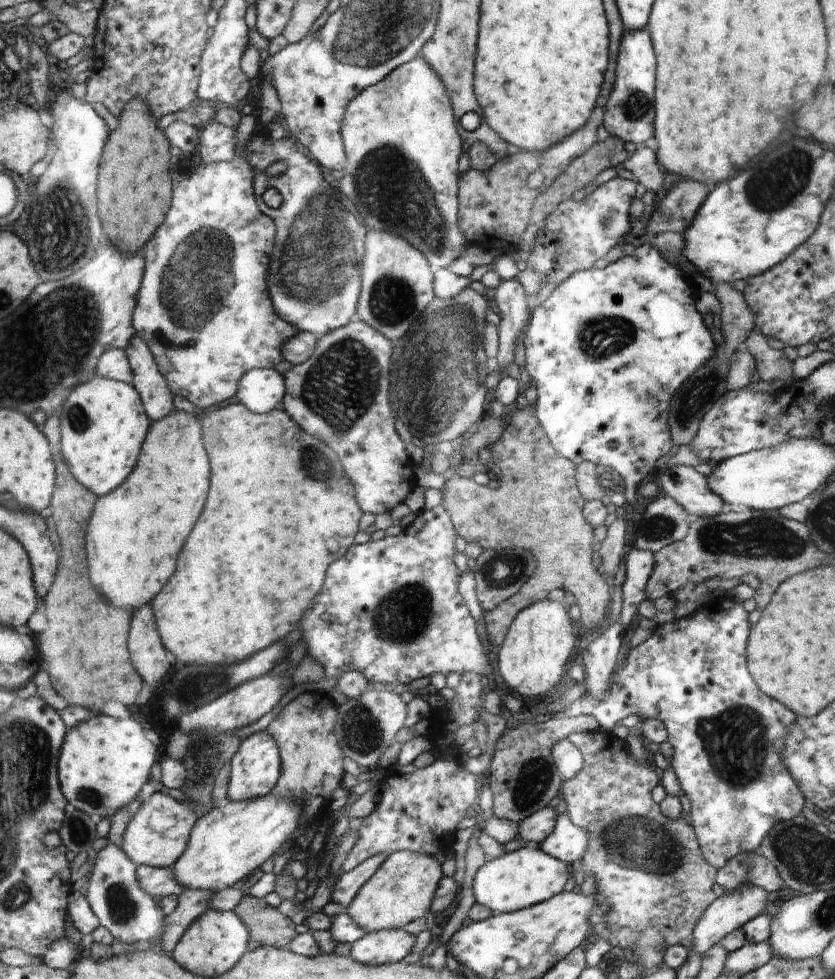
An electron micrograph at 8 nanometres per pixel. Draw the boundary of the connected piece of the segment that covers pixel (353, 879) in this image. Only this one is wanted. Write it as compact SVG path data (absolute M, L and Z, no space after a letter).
M388 854L374 855L366 859L364 863L352 871L340 875L333 888L332 898L334 902L347 907L353 900L362 885L376 872L379 864Z

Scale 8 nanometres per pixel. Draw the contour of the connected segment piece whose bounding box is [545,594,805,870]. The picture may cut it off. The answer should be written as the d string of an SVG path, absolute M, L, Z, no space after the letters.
M721 594L720 598L714 598L714 602L698 608L700 610L692 612L692 618L684 615L671 623L658 624L648 639L631 649L626 664L616 668L611 692L606 698L593 699L586 694L571 706L564 706L560 693L550 698L545 706L567 717L592 714L600 729L609 733L616 722L627 716L662 721L668 733L667 741L674 748L668 766L676 774L683 794L690 800L691 813L687 818L694 827L705 859L718 870L737 854L754 852L776 823L800 815L805 798L781 757L787 730L797 716L786 706L762 694L746 668L750 624L742 602Z

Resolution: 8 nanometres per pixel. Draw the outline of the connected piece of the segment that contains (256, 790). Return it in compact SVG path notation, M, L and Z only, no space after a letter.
M267 731L254 733L241 742L238 752L231 758L231 776L227 799L251 801L269 795L281 778L281 755L277 741Z

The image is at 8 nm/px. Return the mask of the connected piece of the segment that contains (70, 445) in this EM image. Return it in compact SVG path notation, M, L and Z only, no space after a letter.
M95 374L68 396L70 404L59 414L63 456L73 475L98 498L116 490L128 478L150 428L141 395L134 387Z

